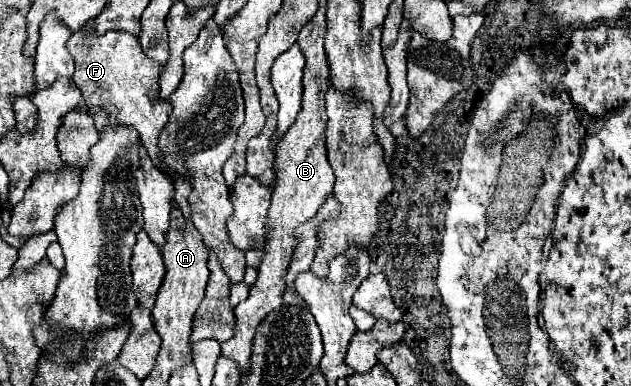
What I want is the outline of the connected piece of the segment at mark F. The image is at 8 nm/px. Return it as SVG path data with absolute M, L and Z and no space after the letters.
M89 20L89 24L85 24L79 32L75 32L67 40L67 48L75 60L73 82L83 92L85 106L95 122L95 128L97 130L107 128L107 114L117 118L121 124L133 126L141 134L143 146L147 148L147 154L151 156L153 164L161 168L157 158L159 156L157 138L163 126L167 124L171 104L165 100L153 102L149 96L153 92L159 92L159 72L163 66L155 60L149 60L143 54L133 34L127 32L105 32L103 36L95 34L93 20Z

